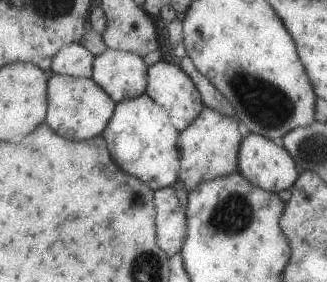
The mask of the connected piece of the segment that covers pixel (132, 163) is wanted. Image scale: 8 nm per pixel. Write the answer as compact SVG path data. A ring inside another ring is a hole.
M146 93L116 103L102 136L106 139L113 161L129 175L134 175L155 191L175 185L180 168L177 147L180 131L171 123L169 112Z

